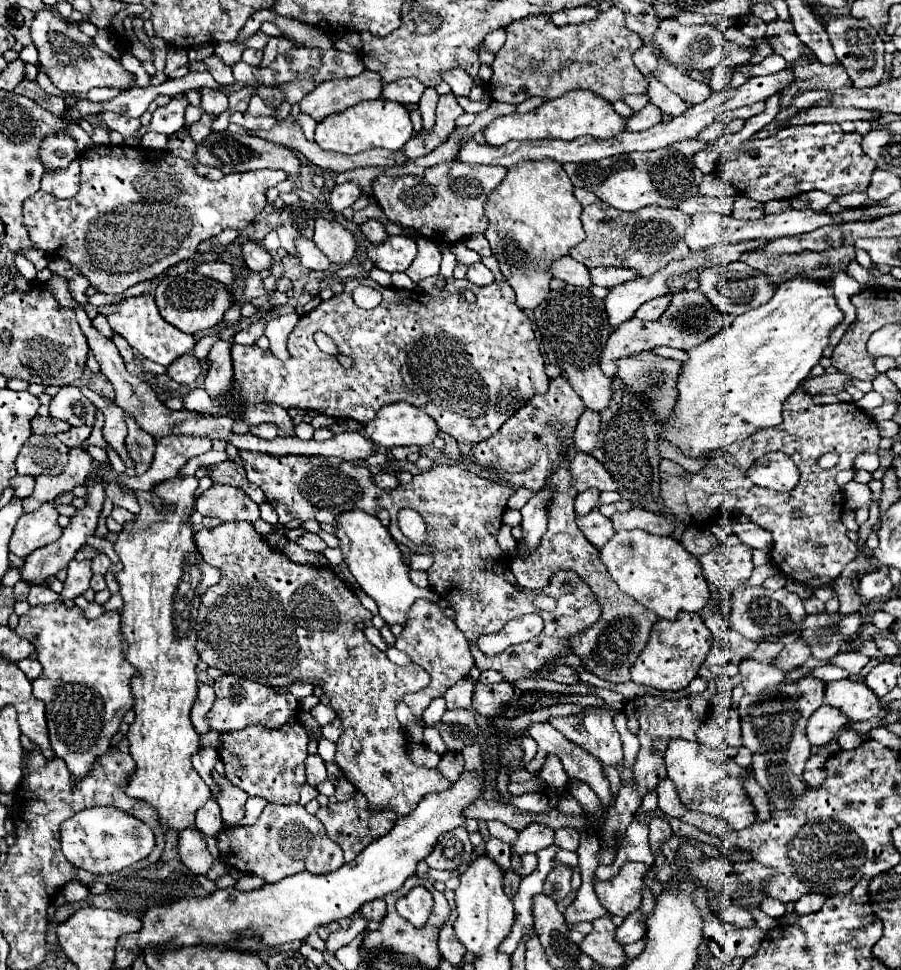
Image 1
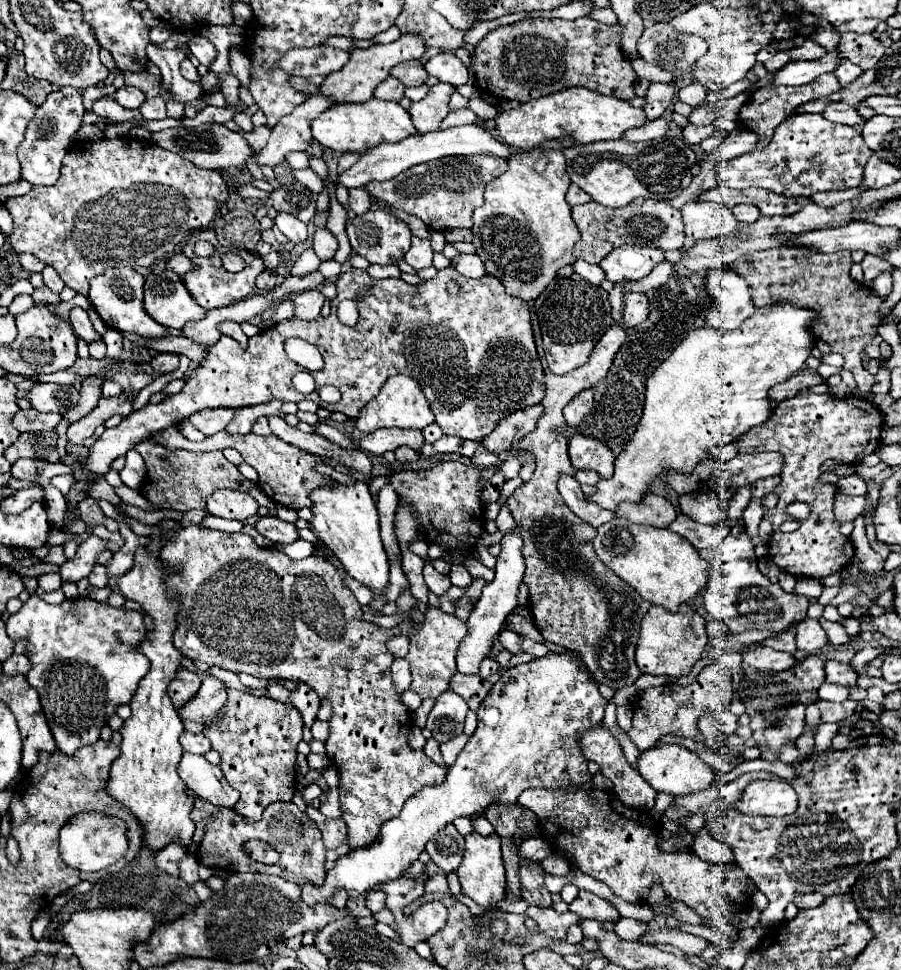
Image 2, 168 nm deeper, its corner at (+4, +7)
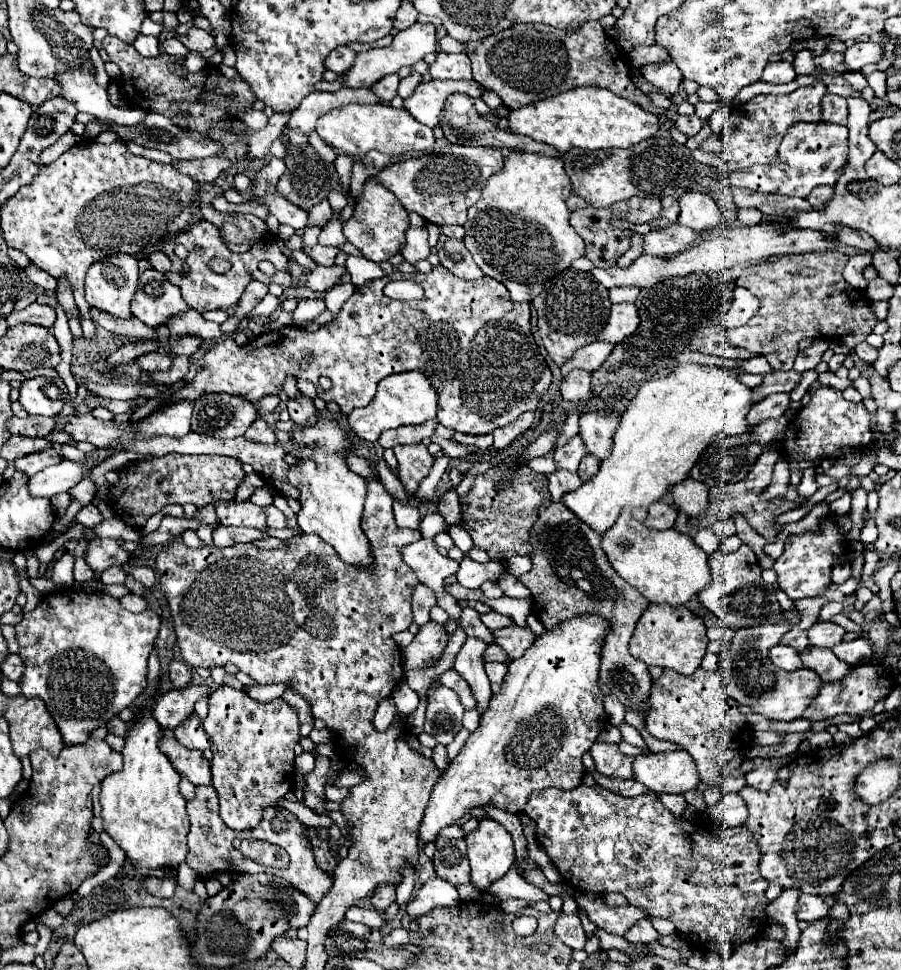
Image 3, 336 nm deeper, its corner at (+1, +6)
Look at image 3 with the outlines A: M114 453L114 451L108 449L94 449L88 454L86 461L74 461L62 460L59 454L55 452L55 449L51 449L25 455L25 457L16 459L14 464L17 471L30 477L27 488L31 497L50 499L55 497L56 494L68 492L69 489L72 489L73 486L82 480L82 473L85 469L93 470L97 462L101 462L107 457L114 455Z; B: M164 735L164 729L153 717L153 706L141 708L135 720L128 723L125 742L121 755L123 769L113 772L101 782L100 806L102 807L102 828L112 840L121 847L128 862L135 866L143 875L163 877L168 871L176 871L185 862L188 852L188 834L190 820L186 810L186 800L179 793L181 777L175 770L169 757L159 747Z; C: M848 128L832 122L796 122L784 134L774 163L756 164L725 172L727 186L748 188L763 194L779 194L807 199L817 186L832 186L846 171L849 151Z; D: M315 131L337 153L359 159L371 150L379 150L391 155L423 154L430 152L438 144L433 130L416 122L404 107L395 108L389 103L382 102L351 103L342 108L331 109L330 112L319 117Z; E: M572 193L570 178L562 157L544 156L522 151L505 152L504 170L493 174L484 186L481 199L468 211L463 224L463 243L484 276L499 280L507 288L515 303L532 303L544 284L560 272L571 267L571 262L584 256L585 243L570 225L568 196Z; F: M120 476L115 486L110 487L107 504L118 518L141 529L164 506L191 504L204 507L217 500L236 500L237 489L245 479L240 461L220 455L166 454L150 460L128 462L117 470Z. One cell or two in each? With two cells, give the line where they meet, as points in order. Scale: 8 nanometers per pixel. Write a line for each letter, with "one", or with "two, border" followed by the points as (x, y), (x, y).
A: two, border (61, 461), (36, 471), (29, 476)
B: one
C: one
D: one
E: one
F: one

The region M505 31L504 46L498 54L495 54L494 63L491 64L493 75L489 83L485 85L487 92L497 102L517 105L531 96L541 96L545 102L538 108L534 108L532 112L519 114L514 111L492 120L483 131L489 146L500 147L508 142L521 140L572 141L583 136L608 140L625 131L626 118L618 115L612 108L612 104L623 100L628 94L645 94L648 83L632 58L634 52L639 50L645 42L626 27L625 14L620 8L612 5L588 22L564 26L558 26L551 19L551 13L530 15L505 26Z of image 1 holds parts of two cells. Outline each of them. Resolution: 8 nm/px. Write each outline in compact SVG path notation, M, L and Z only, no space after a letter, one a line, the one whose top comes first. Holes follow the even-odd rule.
M610 6L602 10L596 18L579 24L565 24L558 26L551 19L551 13L542 13L525 16L521 20L505 26L506 41L504 46L495 54L494 63L491 64L492 79L485 86L487 92L497 102L520 104L531 96L538 96L545 100L553 100L571 90L586 90L596 96L604 98L606 102L614 104L623 100L628 94L645 94L648 83L635 66L632 55L644 45L644 41L626 27L625 14L617 8Z
M571 90L553 100L545 102L534 108L532 112L519 114L514 111L505 116L499 116L492 120L484 128L486 143L492 147L500 147L503 144L521 140L565 140L572 141L583 136L590 136L598 140L608 140L625 131L626 118L618 115L612 104L604 98L596 96L593 92L586 90Z

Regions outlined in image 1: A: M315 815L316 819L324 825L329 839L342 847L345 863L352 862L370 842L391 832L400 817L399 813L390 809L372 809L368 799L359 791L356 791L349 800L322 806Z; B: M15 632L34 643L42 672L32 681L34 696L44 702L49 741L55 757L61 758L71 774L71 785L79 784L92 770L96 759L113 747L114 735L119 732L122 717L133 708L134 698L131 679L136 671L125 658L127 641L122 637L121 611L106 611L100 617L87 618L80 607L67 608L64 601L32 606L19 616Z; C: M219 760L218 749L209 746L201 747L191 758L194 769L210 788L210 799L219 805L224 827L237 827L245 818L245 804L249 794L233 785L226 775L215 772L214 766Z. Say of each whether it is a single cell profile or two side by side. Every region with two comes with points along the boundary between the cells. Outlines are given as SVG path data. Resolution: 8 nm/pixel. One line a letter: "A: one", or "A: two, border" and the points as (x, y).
A: one
B: one
C: two, border (214, 770), (212, 776), (220, 789), (217, 801)

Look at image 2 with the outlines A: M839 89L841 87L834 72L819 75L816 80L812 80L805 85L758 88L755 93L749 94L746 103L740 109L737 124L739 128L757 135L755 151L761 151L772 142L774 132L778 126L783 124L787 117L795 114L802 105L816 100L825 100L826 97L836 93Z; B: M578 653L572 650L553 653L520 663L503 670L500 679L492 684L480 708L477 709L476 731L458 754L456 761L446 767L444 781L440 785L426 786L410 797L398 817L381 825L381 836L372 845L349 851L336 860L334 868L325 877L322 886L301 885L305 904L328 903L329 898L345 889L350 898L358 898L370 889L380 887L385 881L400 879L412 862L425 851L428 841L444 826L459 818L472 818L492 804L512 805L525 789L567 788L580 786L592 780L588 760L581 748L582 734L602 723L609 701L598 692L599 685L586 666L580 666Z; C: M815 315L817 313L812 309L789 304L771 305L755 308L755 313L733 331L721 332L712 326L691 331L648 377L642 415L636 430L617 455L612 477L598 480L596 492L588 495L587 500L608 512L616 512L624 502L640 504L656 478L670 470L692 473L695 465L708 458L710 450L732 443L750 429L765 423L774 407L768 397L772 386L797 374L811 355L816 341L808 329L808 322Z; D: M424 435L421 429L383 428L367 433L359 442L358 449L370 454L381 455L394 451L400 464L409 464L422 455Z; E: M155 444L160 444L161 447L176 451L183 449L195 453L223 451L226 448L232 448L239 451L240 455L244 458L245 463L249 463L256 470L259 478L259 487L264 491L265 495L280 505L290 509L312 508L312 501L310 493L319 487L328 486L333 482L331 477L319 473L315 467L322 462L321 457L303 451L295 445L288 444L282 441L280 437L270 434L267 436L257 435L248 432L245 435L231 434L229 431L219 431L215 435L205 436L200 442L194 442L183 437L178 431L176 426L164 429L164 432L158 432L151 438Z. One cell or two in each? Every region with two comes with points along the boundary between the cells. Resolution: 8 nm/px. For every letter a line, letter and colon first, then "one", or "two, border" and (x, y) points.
A: one
B: one
C: one
D: two, border (393, 450), (398, 446), (406, 445), (418, 456)
E: one

